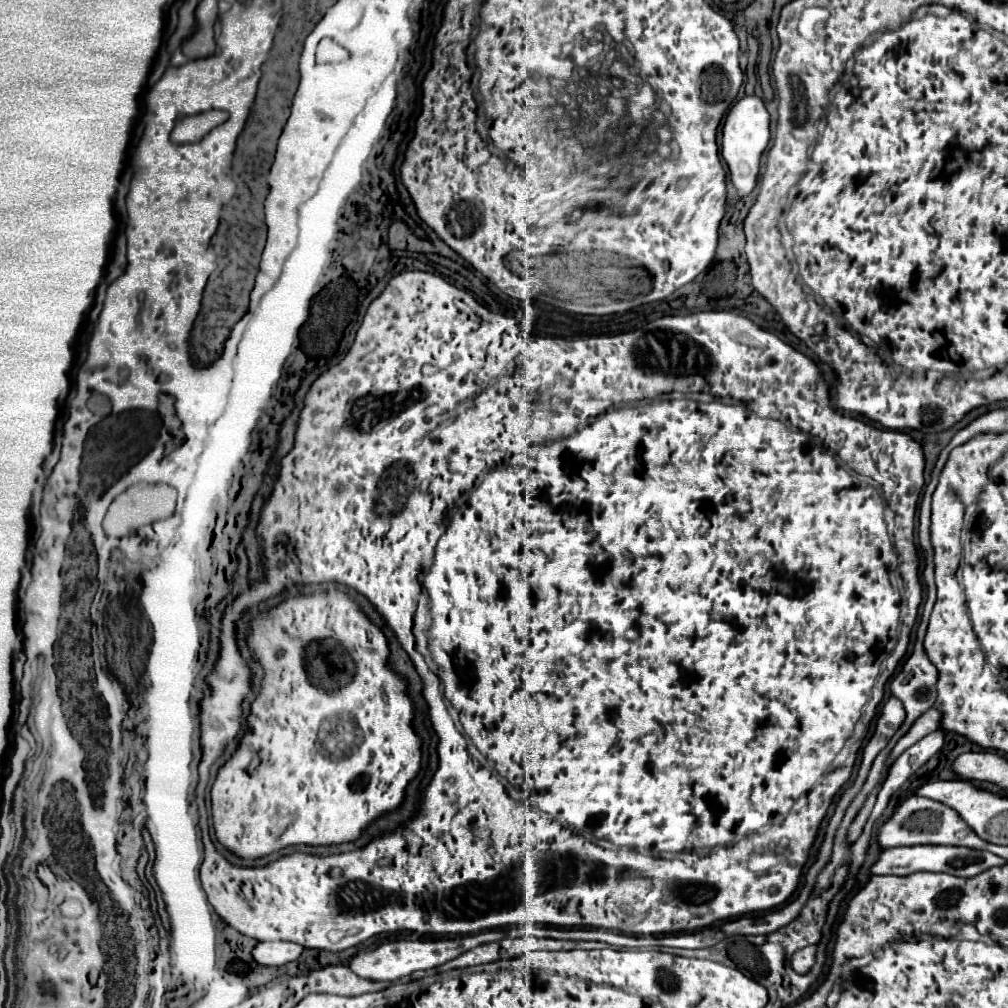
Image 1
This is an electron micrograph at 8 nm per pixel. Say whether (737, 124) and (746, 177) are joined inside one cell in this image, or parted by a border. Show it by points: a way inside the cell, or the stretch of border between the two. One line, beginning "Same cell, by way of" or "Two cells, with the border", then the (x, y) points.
Same cell, by way of (753, 170)

